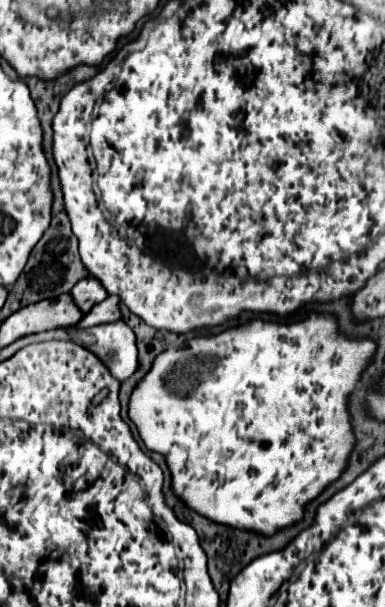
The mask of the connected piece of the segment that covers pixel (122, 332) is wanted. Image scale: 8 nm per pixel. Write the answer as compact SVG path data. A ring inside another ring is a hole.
M124 320L92 328L72 326L72 340L94 352L120 382L132 376L138 368L136 336Z

